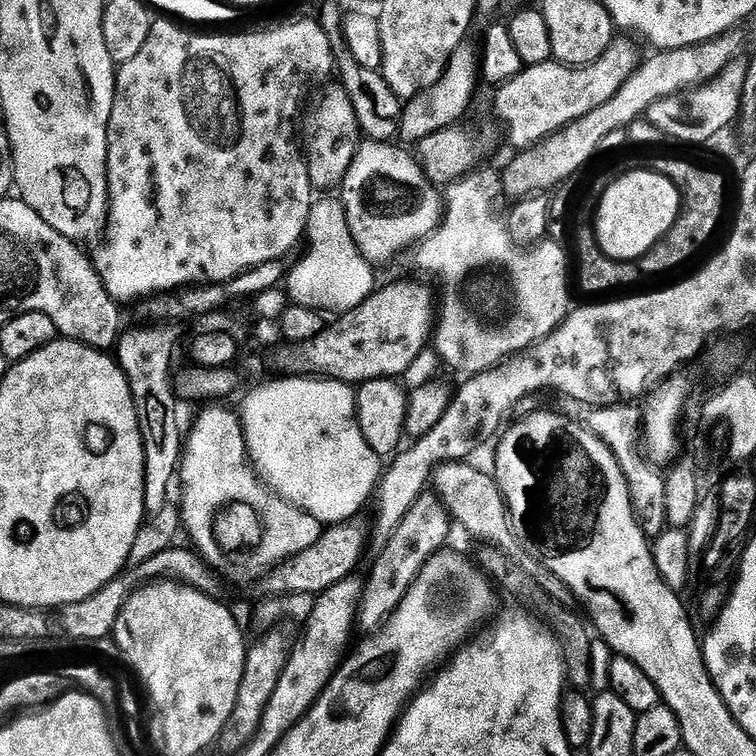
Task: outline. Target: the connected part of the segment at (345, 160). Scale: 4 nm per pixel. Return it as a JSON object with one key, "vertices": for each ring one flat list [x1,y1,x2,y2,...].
{"vertices":[[341,87,334,88,323,98,322,105,307,116,307,127,305,130,303,127,302,130,310,182,313,189,318,192,333,191,343,183,344,176,355,156,355,147,352,142,360,136,356,114,348,96]]}

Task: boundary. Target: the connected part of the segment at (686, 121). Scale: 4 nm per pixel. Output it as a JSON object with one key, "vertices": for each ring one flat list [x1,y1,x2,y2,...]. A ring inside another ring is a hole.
{"vertices":[[732,62,715,79,699,85,679,96,667,96,646,114,646,119,662,132,665,137,685,140,688,144,704,144,715,141,719,131,731,129,736,116,741,115,744,98,744,77,746,68,743,63]]}

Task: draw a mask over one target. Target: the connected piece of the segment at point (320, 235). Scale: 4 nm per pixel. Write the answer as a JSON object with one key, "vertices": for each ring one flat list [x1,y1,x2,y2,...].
{"vertices":[[324,194,313,201,305,235,306,255,289,269,284,281,293,305,343,314,356,309,372,295,376,289,375,269,357,249,345,216,344,201,339,195]]}

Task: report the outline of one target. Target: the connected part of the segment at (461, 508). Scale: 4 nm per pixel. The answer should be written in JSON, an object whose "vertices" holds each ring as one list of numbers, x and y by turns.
{"vertices":[[447,461,445,464,438,466,433,471,432,486,441,504,447,509,453,521,460,525,472,536,484,540,480,541,491,544,493,547,510,550,515,547,516,539,513,534,512,526,508,518,508,509,505,506,504,496,500,492,496,479,491,473,484,473,480,469,465,461]]}

